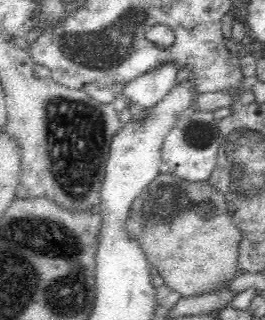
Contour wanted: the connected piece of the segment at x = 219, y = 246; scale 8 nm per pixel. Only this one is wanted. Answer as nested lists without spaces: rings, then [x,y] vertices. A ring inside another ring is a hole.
[[[164,170],[133,201],[126,222],[127,232],[145,252],[155,275],[164,278],[164,284],[179,292],[181,297],[210,293],[211,290],[227,288],[238,268],[241,231],[233,224],[227,213],[224,196],[207,181],[189,182]]]

